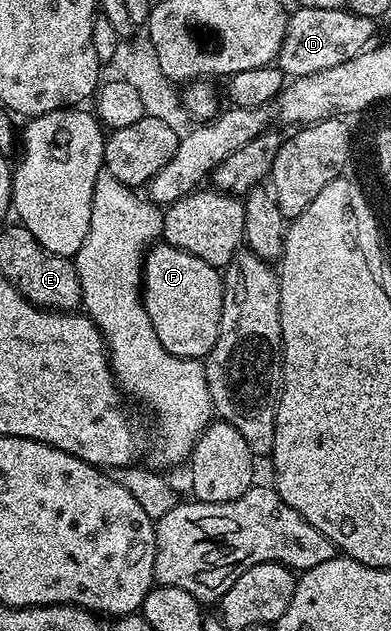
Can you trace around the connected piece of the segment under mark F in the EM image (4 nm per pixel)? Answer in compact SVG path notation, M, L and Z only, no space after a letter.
M156 242L143 256L143 304L153 321L157 341L177 357L206 360L207 354L217 345L217 333L221 329L221 305L223 304L223 277L220 268L193 257L173 245Z

